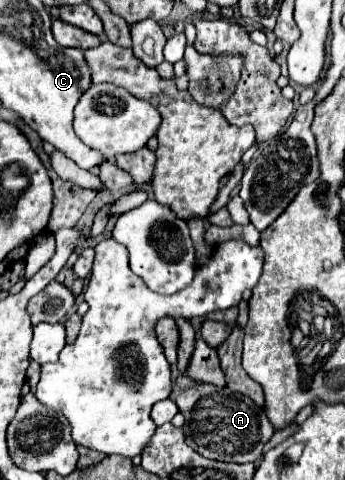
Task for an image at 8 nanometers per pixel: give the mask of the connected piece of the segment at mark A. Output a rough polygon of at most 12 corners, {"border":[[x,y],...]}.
{"border":[[180,375],[170,399],[186,443],[214,461],[252,463],[276,431],[228,387]]}

